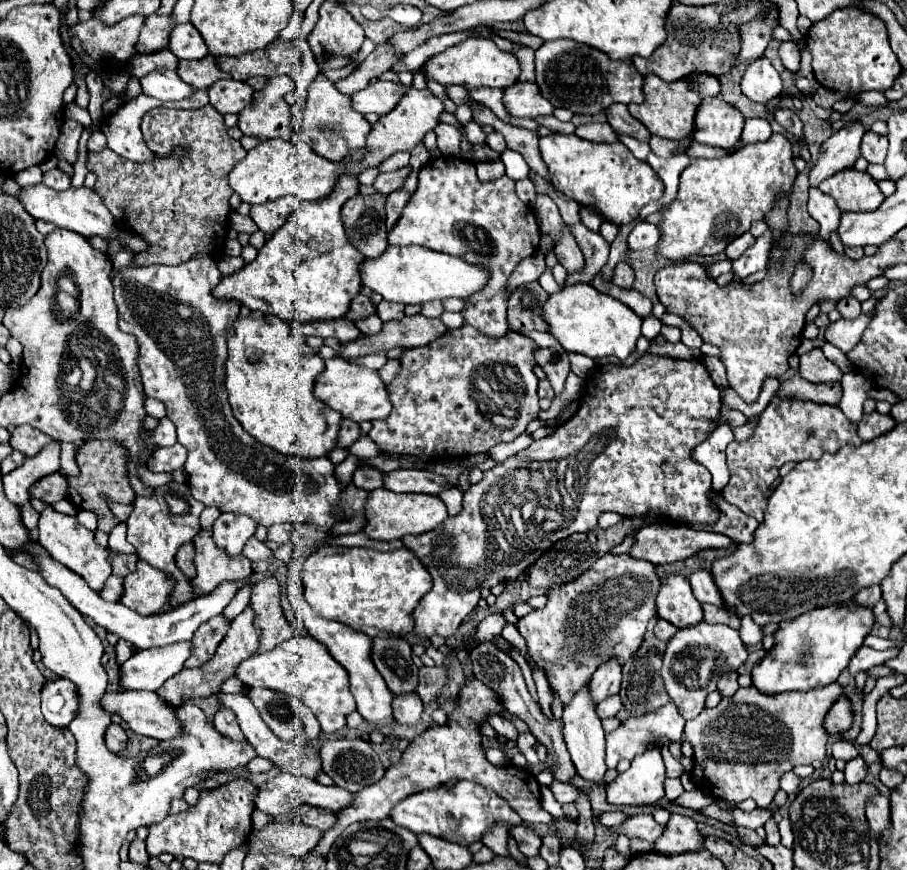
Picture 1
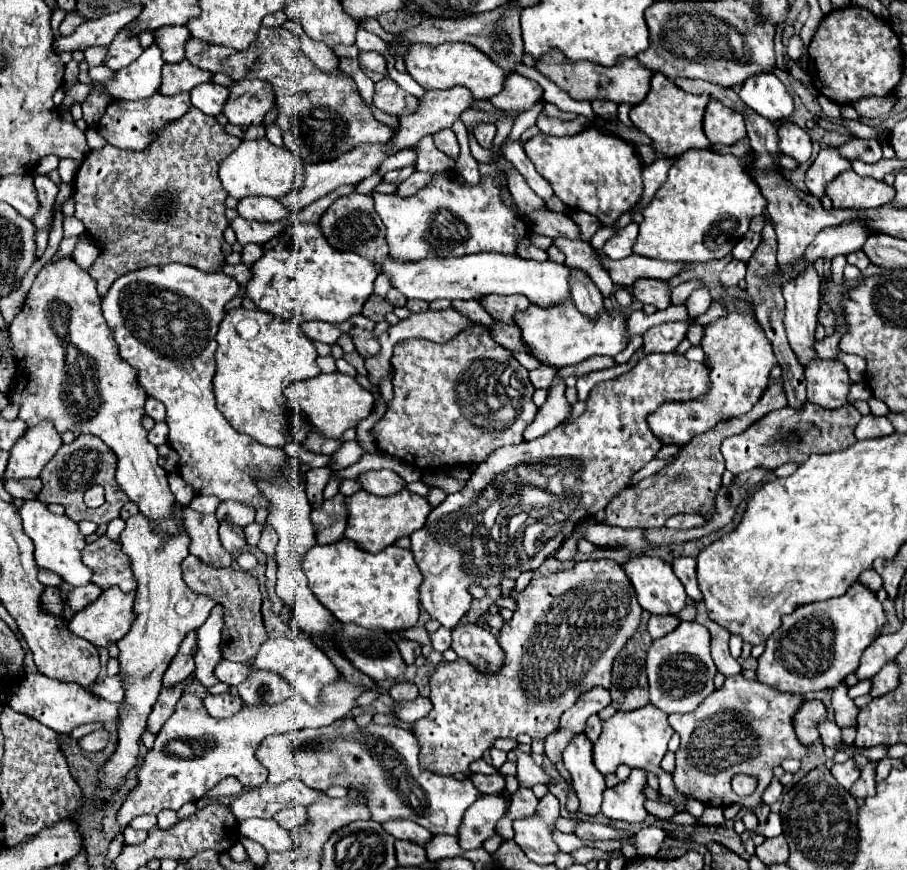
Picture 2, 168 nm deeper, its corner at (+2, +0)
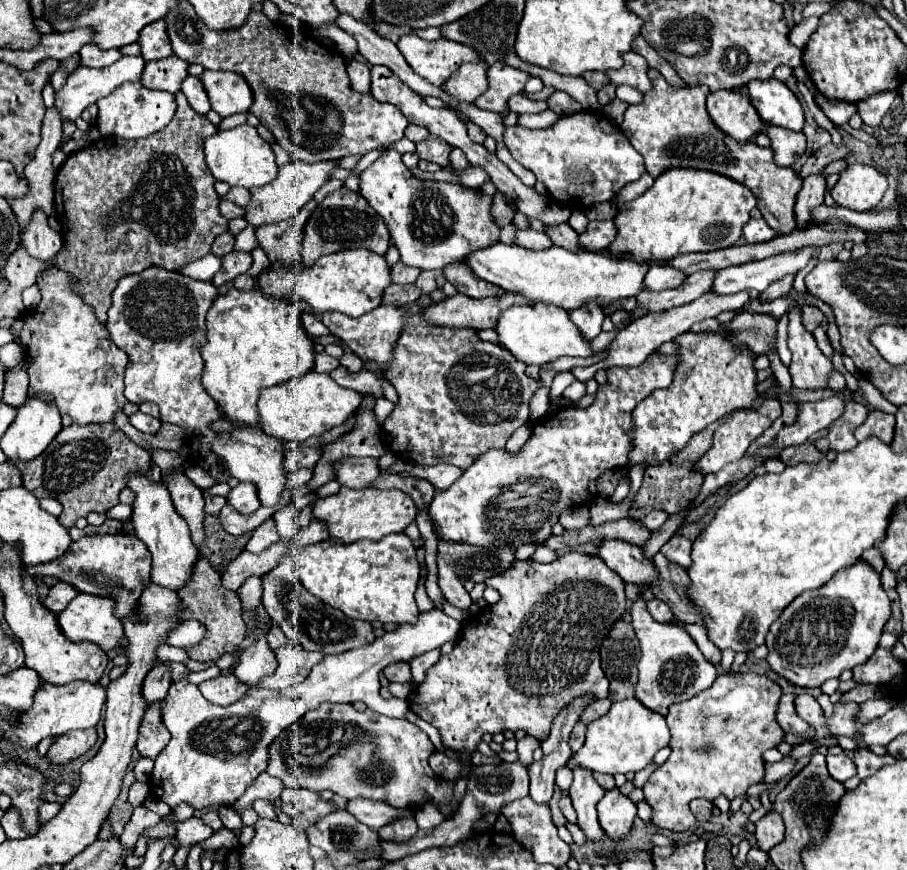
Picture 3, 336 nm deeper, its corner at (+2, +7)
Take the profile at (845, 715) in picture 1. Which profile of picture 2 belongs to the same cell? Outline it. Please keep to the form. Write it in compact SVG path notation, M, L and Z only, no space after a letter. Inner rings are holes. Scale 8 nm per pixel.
M804 701L800 705L800 711L796 711L794 715L794 727L800 743L812 745L814 741L818 741L820 735L816 731L816 725L822 719L826 719L826 707L822 705L822 701Z

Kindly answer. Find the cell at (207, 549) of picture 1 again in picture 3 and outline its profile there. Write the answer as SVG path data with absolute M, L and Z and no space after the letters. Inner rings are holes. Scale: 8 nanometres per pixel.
M182 472L162 478L170 490L172 502L176 512L188 522L192 532L194 546L206 546L206 532L204 532L204 496L198 486L194 486Z

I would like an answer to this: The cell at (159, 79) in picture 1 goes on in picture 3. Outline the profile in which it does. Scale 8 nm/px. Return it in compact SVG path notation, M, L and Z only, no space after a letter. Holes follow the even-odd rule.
M122 56L118 62L114 62L108 68L82 68L80 66L74 72L70 72L68 84L60 92L56 92L56 106L62 110L64 120L76 120L86 106L90 106L90 104L98 102L100 98L112 94L122 84L140 82L144 66L146 66L146 60L142 56Z

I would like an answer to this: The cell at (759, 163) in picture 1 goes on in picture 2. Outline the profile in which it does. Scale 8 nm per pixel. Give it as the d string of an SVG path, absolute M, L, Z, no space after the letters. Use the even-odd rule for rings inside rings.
M690 149L682 153L670 167L666 183L642 209L644 219L638 225L638 239L632 251L650 259L682 263L712 261L730 255L732 247L746 233L750 219L766 209L758 185L746 173L748 165L752 165L752 159L712 151Z

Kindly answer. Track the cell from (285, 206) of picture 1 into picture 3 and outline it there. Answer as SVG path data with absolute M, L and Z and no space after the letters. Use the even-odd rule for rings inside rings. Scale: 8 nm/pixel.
M230 188L230 192L224 198L228 198L230 202L246 208L250 204L250 190L248 188Z

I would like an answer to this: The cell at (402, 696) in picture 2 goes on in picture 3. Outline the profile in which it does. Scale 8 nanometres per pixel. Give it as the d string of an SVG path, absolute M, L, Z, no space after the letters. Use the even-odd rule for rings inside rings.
M390 664L388 668L384 668L384 676L390 682L400 682L400 684L412 682L412 674L410 674L410 666L408 664Z

